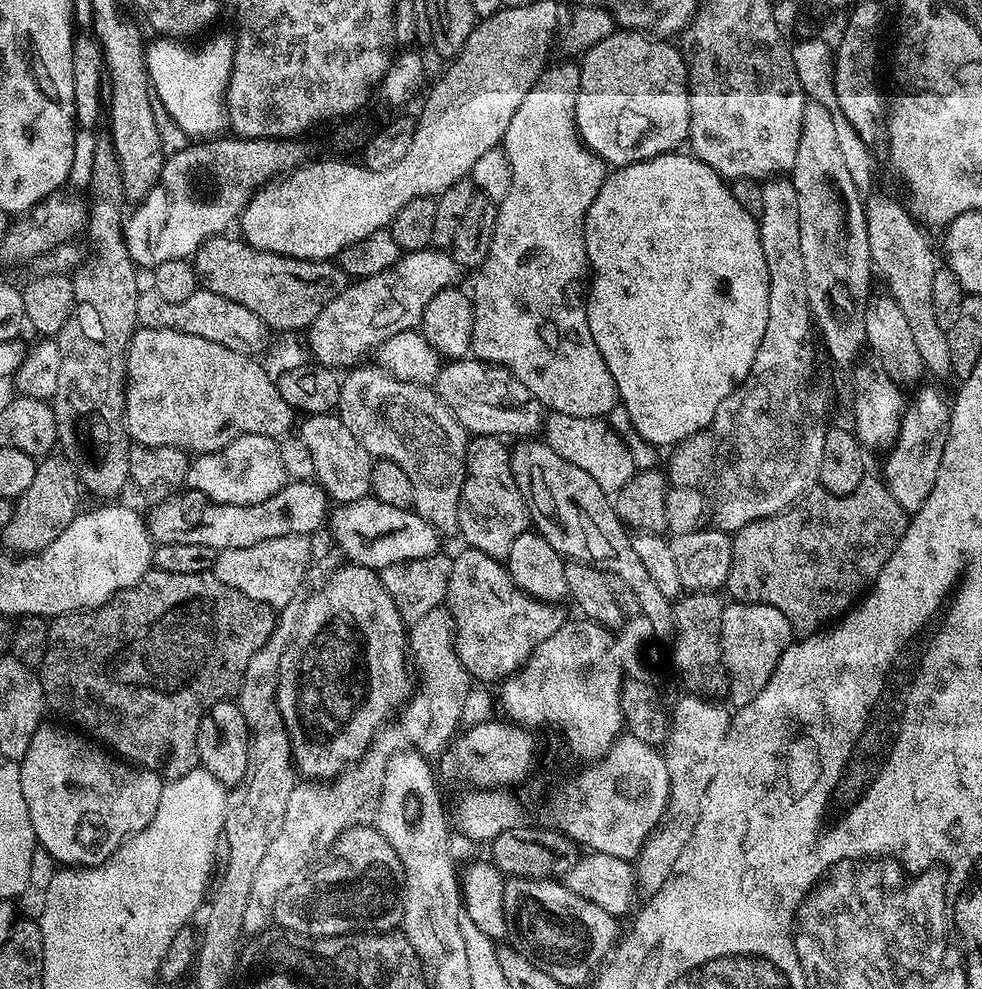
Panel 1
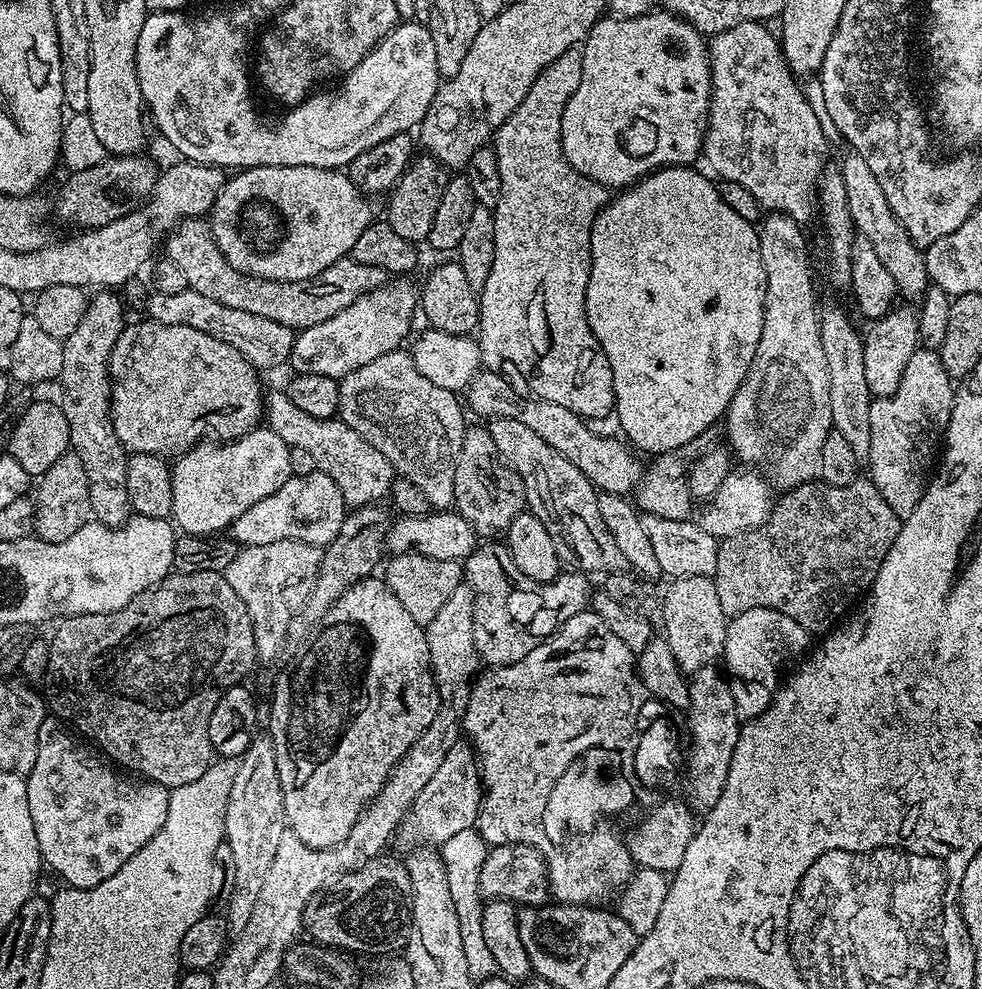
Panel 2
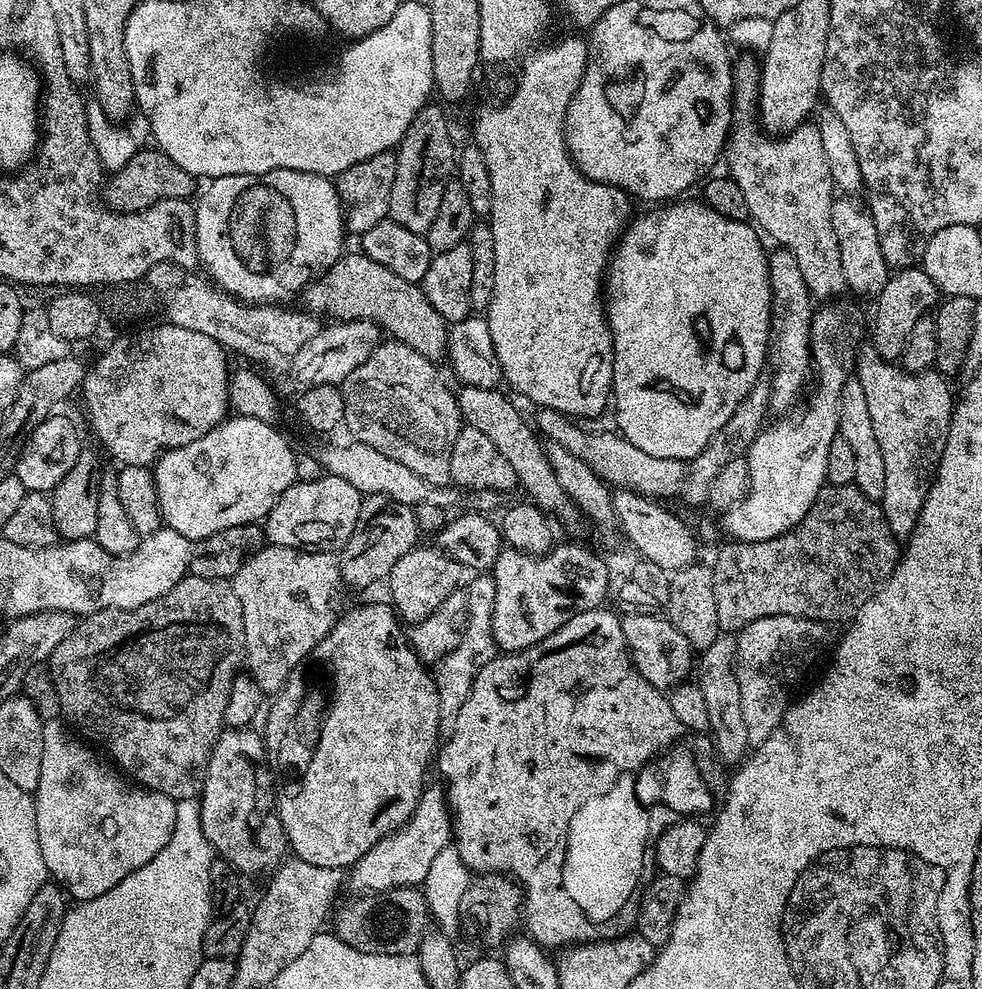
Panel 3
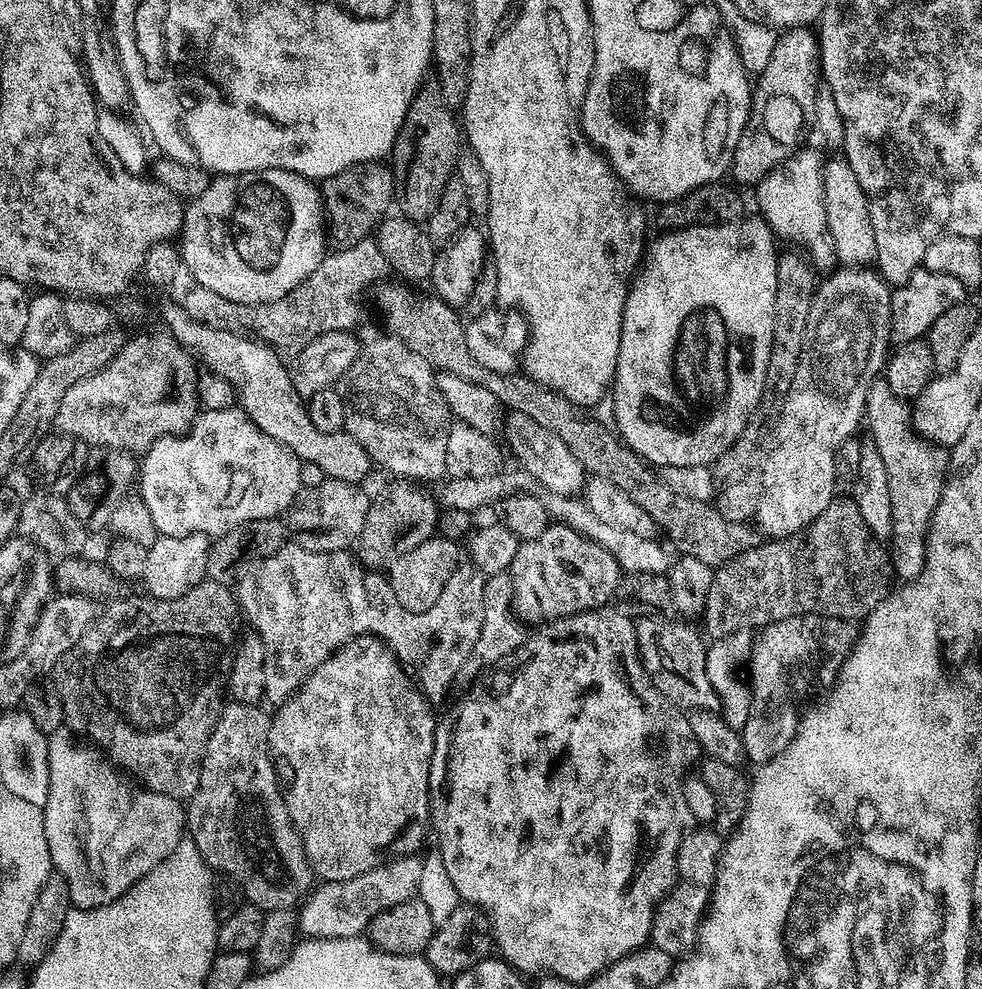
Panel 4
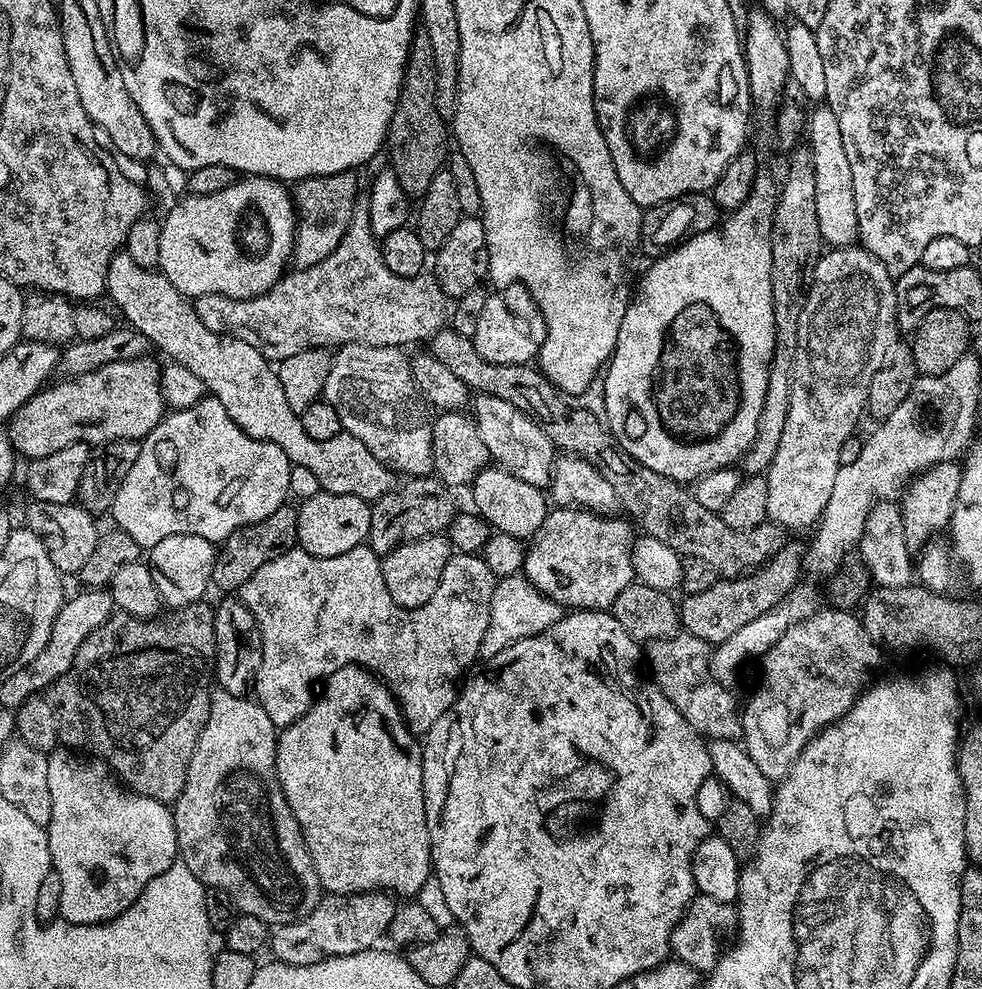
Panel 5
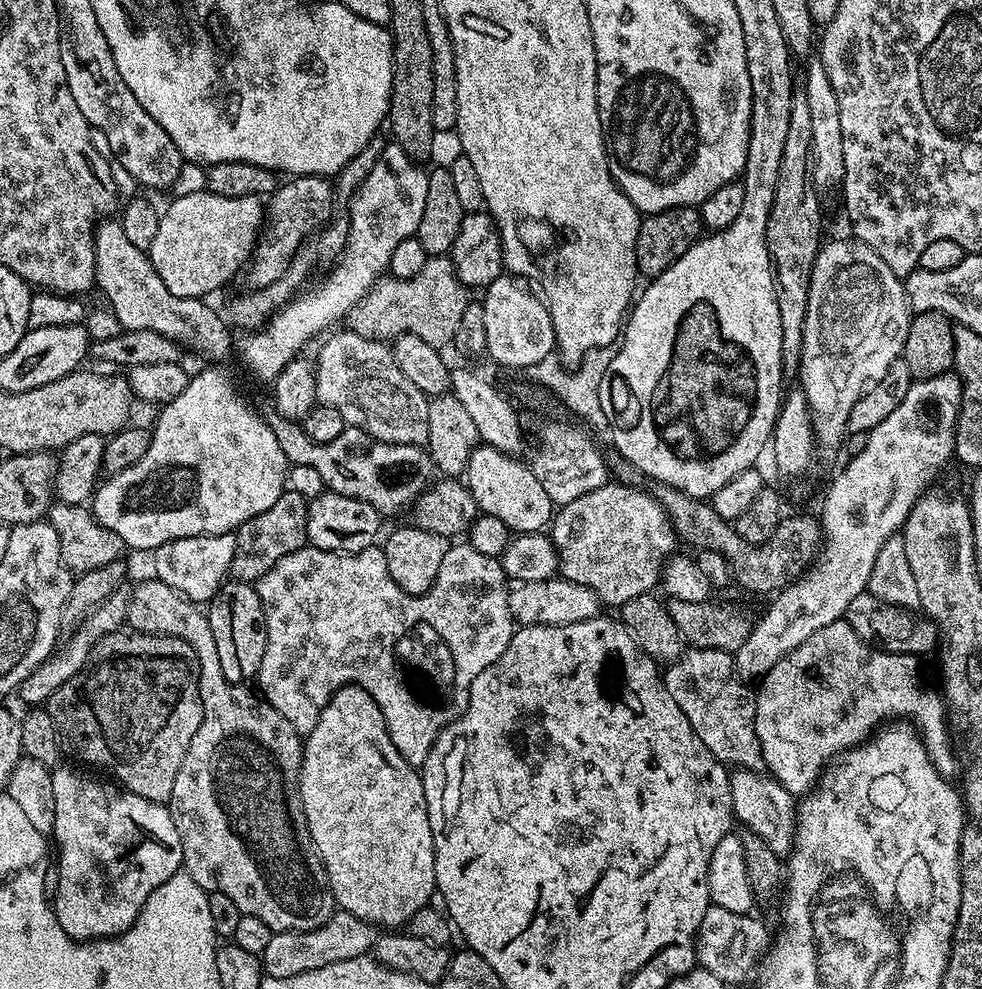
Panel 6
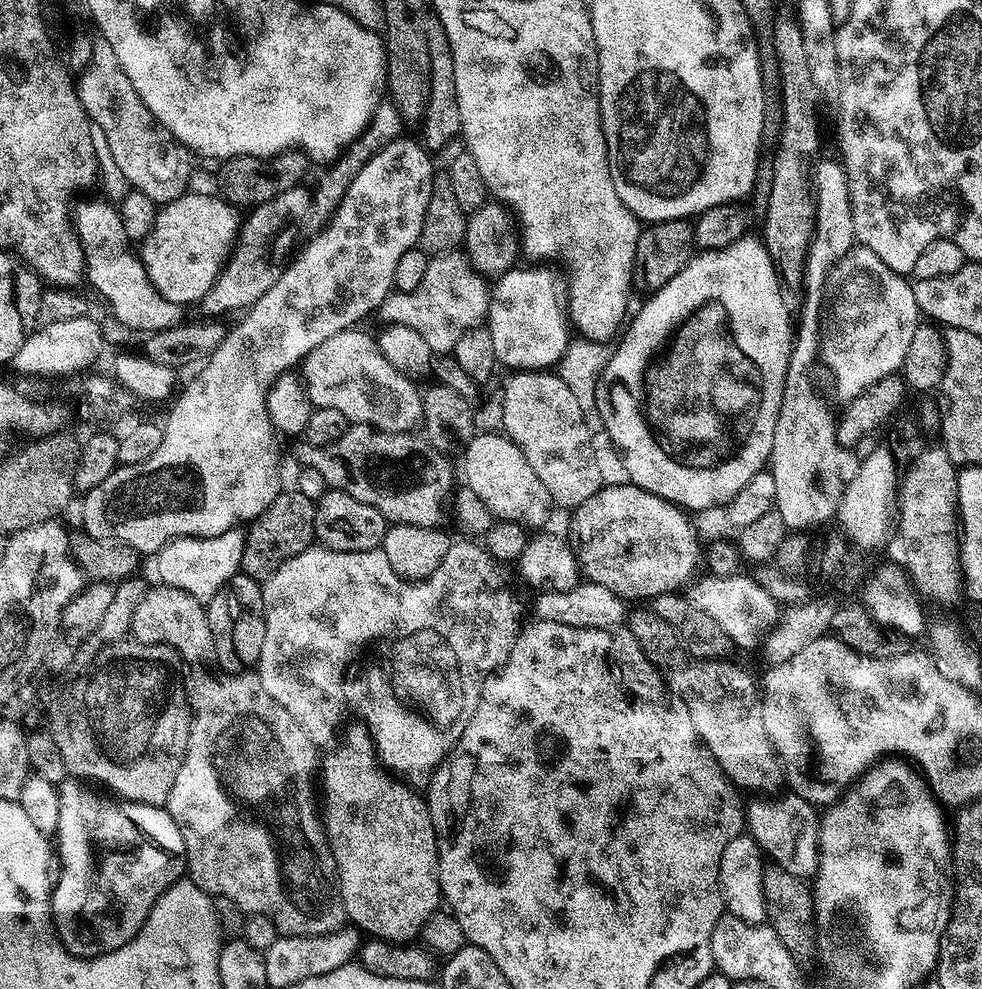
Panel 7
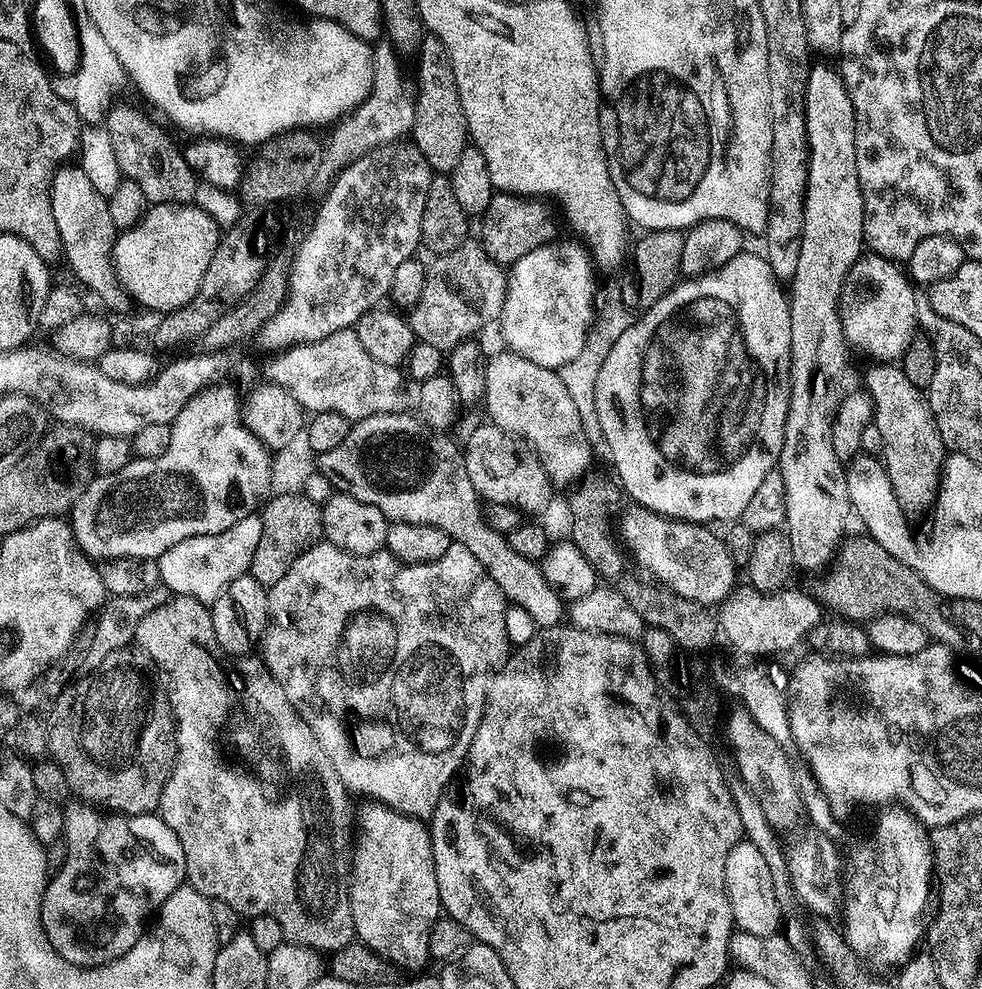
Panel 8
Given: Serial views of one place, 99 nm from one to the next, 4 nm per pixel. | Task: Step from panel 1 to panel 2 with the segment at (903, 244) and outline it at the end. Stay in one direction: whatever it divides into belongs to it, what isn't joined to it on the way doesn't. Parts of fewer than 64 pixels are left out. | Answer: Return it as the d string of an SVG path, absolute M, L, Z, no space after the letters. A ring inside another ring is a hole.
M854 150L849 151L840 165L840 171L846 185L847 205L850 206L851 218L857 233L870 242L871 249L881 259L882 266L893 275L897 293L908 300L919 299L930 286L924 252L906 234L905 227L890 208L878 178L871 173L870 166L861 155Z

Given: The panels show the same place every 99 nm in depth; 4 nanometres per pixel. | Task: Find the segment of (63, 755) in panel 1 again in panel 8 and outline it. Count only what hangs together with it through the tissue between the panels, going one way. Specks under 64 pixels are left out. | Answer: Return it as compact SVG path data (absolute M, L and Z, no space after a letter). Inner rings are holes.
M91 806L76 807L80 808L69 807L64 812L63 836L65 842L68 843L68 857L63 866L55 870L54 875L48 881L47 888L44 889L44 897L40 903L40 921L46 930L46 938L50 942L50 946L59 956L66 958L66 962L70 962L79 968L99 968L101 964L108 964L111 960L122 958L126 954L126 950L130 950L130 946L134 946L134 942L138 942L138 938L144 935L146 931L144 919L148 915L149 919L153 914L159 912L161 906L166 902L166 898L170 898L170 894L174 894L174 890L178 890L181 884L185 883L186 862L182 854L182 842L178 842L174 830L170 830L170 826L166 826L166 822L161 820L159 815L122 816L105 814Z

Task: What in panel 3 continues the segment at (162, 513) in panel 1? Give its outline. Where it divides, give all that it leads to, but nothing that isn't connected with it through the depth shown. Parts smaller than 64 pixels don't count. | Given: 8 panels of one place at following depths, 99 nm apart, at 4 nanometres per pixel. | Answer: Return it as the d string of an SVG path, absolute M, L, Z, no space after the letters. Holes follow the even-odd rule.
M322 474L316 480L297 480L282 493L262 521L269 545L317 552L339 549L354 534L360 513L361 492L340 477Z

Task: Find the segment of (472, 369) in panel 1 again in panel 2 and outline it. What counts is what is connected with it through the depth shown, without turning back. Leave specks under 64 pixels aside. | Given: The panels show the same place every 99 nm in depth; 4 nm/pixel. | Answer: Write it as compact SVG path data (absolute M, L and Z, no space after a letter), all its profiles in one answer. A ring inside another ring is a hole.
M481 371L476 375L466 389L466 404L480 416L487 418L514 418L514 422L523 422L538 438L546 438L546 443L554 446L562 458L574 462L586 478L600 492L609 492L619 496L635 493L646 471L645 465L640 465L641 457L623 439L615 440L612 436L603 436L595 432L593 425L583 416L574 414L574 410L566 410L566 406L558 406L555 402L538 400L531 394L519 392L500 372Z

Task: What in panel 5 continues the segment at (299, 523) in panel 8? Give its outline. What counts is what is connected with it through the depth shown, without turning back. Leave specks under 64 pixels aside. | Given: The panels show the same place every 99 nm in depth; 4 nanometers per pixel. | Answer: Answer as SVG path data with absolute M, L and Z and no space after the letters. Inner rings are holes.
M285 506L258 522L234 530L222 541L212 564L211 583L215 587L217 584L224 594L235 593L259 568L266 566L266 562L296 547L296 508Z

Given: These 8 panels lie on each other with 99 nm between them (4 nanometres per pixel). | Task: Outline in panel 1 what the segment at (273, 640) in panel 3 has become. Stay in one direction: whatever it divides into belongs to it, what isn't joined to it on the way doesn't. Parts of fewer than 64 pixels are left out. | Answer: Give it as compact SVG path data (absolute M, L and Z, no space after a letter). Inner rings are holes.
M286 534L282 538L266 538L266 542L258 542L255 546L225 548L217 551L211 571L219 580L226 582L226 586L242 590L246 598L254 598L254 602L279 610L304 588L304 578L314 563L312 542L312 536Z

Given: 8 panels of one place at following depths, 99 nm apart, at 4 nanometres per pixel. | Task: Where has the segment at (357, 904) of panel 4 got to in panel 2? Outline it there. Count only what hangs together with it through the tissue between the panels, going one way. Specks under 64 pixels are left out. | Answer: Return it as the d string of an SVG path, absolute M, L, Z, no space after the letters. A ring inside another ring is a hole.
M457 742L446 750L446 758L438 766L430 782L418 790L410 809L410 824L416 827L423 843L428 846L441 846L448 838L462 830L473 827L480 816L482 781L478 771L478 757L468 742Z

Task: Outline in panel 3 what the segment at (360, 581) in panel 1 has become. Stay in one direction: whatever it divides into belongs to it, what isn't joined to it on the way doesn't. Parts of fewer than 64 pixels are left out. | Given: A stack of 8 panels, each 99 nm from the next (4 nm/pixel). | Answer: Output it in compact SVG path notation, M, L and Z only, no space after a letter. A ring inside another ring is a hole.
M391 603L360 604L348 613L341 615L336 624L324 638L314 646L314 650L288 676L283 688L275 693L272 709L268 712L268 721L262 727L262 739L266 745L267 755L272 755L272 764L280 775L280 789L276 792L276 808L284 833L288 839L289 849L295 859L310 862L310 866L326 866L327 868L351 869L382 838L396 832L407 822L420 801L425 790L424 775L428 772L428 759L433 759L441 739L440 731L440 695L436 689L433 673L416 655L416 649L404 637L402 621L396 615Z

